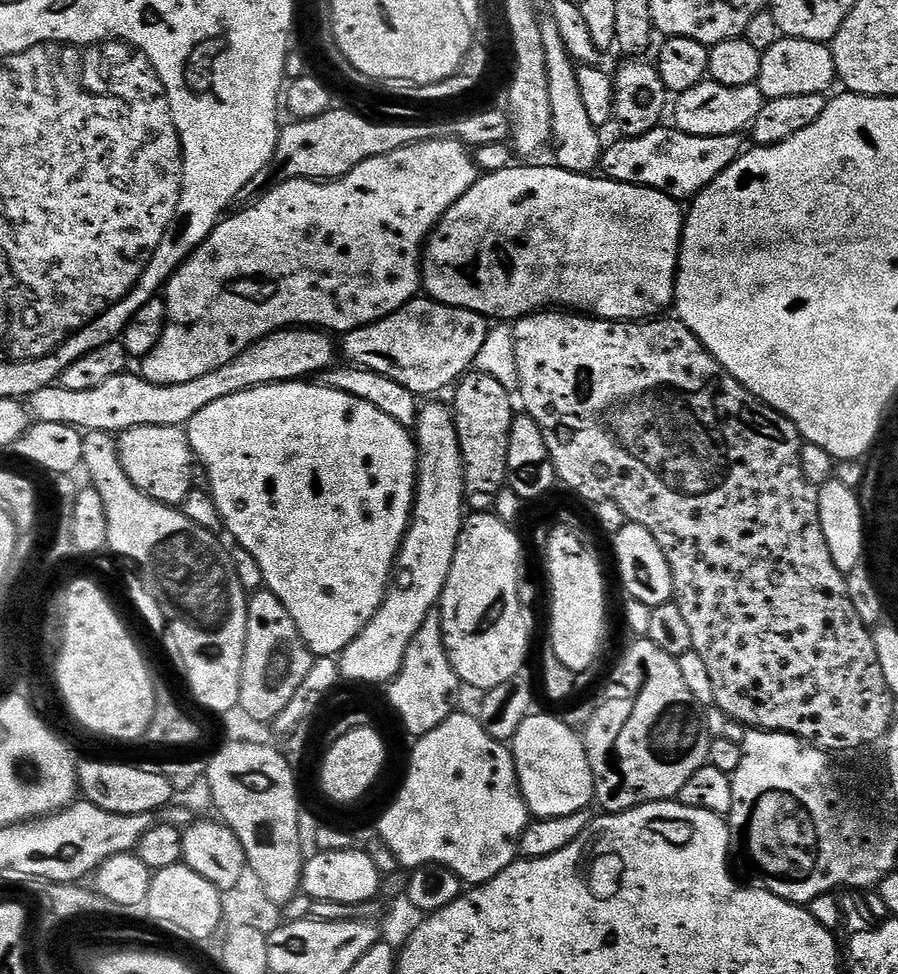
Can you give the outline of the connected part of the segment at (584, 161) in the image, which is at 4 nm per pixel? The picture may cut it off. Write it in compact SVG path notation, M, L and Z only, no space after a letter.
M551 18L540 20L542 30L542 46L546 50L546 78L550 90L550 110L552 111L552 138L550 153L555 167L565 168L571 172L592 174L597 171L602 160L601 133L590 122L586 114L586 106L582 99L582 89L578 86L578 67L571 54L566 50L566 42L562 42L562 34L558 32L557 23Z

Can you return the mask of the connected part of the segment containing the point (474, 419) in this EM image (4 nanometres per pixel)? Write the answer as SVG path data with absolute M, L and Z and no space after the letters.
M469 371L455 385L456 433L460 439L464 463L464 502L472 512L490 512L496 507L498 494L508 482L510 430L514 419L513 397L490 374Z

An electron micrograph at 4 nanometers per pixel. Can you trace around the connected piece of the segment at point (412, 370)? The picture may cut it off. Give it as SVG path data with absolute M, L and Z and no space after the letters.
M417 298L399 308L394 314L383 316L364 328L355 328L353 332L343 333L342 356L343 359L344 356L348 359L345 361L349 365L377 372L401 383L417 397L432 398L435 397L432 396L435 392L440 392L443 388L451 389L475 365L478 350L482 350L482 342L486 342L489 327L489 317L474 310L440 304L431 298Z

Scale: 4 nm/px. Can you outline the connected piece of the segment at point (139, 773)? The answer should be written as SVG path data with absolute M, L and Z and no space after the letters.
M88 760L78 768L78 788L83 799L114 814L156 814L173 803L173 788L162 775L149 774L142 766Z

